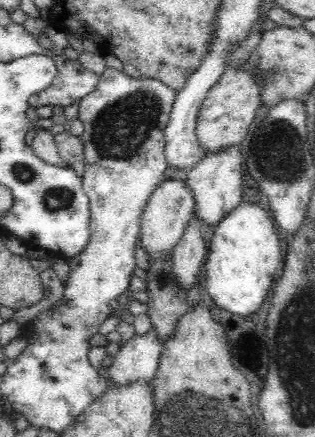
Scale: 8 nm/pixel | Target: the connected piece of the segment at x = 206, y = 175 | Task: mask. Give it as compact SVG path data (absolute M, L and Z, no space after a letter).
M232 145L220 149L215 153L207 153L195 168L190 169L187 174L187 184L193 191L194 209L192 214L203 224L203 227L215 228L229 211L241 203L241 154L239 145Z

